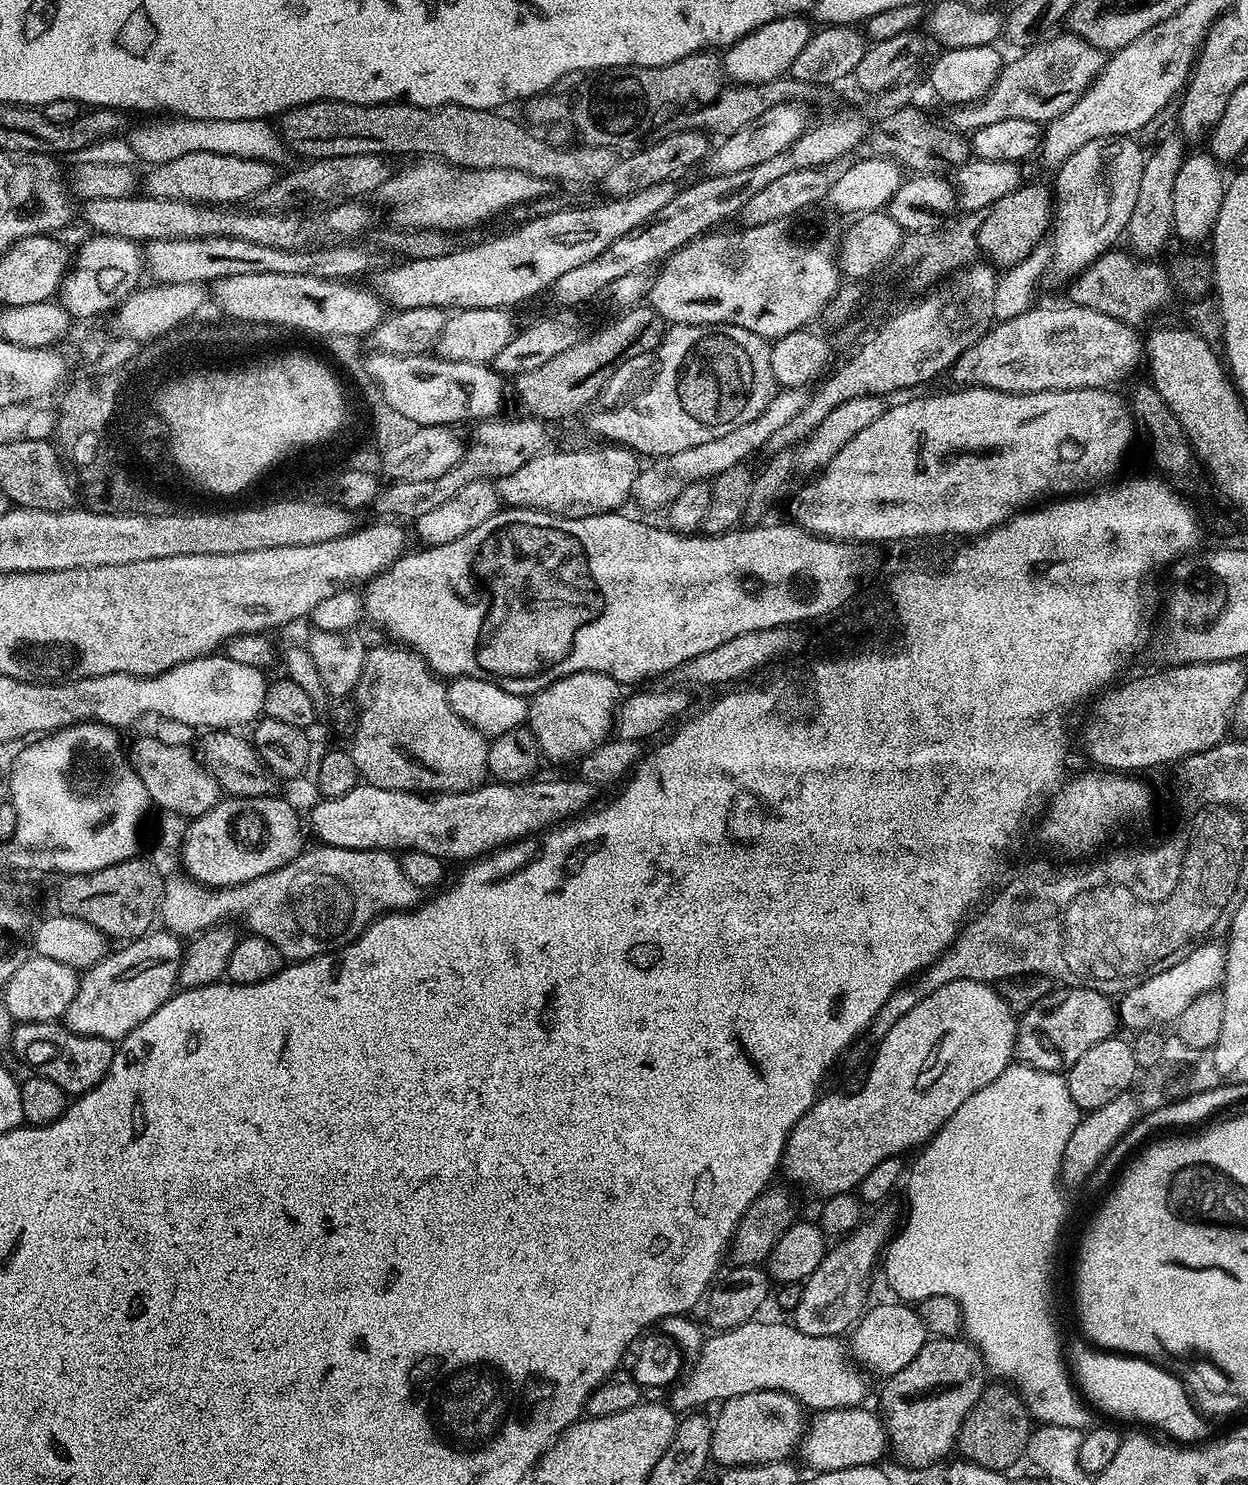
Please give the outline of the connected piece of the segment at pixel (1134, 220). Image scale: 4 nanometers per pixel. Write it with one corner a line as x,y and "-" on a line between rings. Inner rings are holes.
1183,135
1164,136
1156,144
1153,152
1144,157
1142,182
1138,182
1138,199
1134,201
1134,210
1130,214
1130,222
1126,229
1127,235
1132,235
1131,247
1141,257
1152,258
1164,248
1168,235
1173,235
1174,229
1174,178
1178,178
1178,170
1186,155
1186,140

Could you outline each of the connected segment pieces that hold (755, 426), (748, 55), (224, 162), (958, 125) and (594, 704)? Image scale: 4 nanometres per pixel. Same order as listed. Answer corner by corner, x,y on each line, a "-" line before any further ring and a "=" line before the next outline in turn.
783,387
773,395
766,410
752,422
738,426
737,429
724,434
720,439
690,447
689,450
682,450
678,454
657,457
649,461
647,468
643,467
637,473
632,487
633,501
636,500
636,504
641,508
654,509
667,506
688,484
700,480
712,480
735,465
749,461
752,454
767,445
770,437
773,437
778,430
782,430
783,426
798,416
801,410
808,405
809,399
810,394
805,387
=
803,15
783,16
777,20
771,20
756,28
750,34
746,34
738,42
729,44
723,49
725,75
731,81
742,84
761,84
771,80
781,79
785,74
791,73
794,58
802,54
806,42
814,34
814,28
=
194,150
190,154
182,154
182,158
149,167
148,176
146,172
146,192
159,200
189,200
196,204
236,206
232,204
239,200
255,201
262,190
275,183
278,171
274,165
275,163
266,160
=
1065,34
1050,40
1037,42
1021,51
1017,60
1012,60
1000,69
1000,77
981,100
958,104
947,109
947,123
961,134
971,134
982,126
1003,122
1006,118
1026,118
1047,122
1066,114
1078,98
1092,85
1096,75
1104,68
1105,53
1085,43
1079,36
=
575,672
555,680
531,697
526,726
534,734
541,753
552,760
579,758
593,751
613,731
613,712
621,699
620,681
601,672

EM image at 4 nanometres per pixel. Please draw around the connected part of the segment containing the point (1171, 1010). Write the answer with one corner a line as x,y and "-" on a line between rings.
1209,942
1199,944
1193,948
1182,962
1170,966
1170,970
1162,970
1162,974
1154,974
1138,987
1123,993
1118,1000
1118,1020
1121,1025
1133,1028
1133,1033
1140,1033
1145,1029
1155,1029
1167,1022
1174,1022
1190,1002
1207,992
1219,989
1224,979
1224,962
1226,952
1219,943

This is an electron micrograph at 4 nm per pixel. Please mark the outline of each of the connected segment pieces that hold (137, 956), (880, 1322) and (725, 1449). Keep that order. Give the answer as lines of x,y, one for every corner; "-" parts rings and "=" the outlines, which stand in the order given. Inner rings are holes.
167,930
156,931
127,941
117,952
109,951
79,977
76,997
62,1017
72,1032
119,1042
177,991
185,945
181,937
=
895,1303
876,1304
869,1312
867,1309
859,1317
851,1333
852,1340
850,1339
850,1348
855,1359
865,1369
873,1368
874,1371
881,1372
881,1377
884,1378
893,1376
898,1370
902,1370
902,1366
910,1366
918,1350
922,1350
922,1346
930,1339
929,1330
919,1311
911,1303
=
751,1392
750,1394
742,1394
738,1398
730,1398
729,1400
723,1401
719,1405
716,1420
711,1421
712,1425
712,1455
711,1459
716,1460
720,1463
720,1466
730,1467
730,1468
739,1468
743,1467
745,1464
769,1464
775,1460
788,1460
791,1457
791,1452
801,1447
802,1441
806,1435
806,1416
804,1420
804,1415
806,1415
805,1409
802,1407
799,1400
795,1400
790,1394
785,1392

